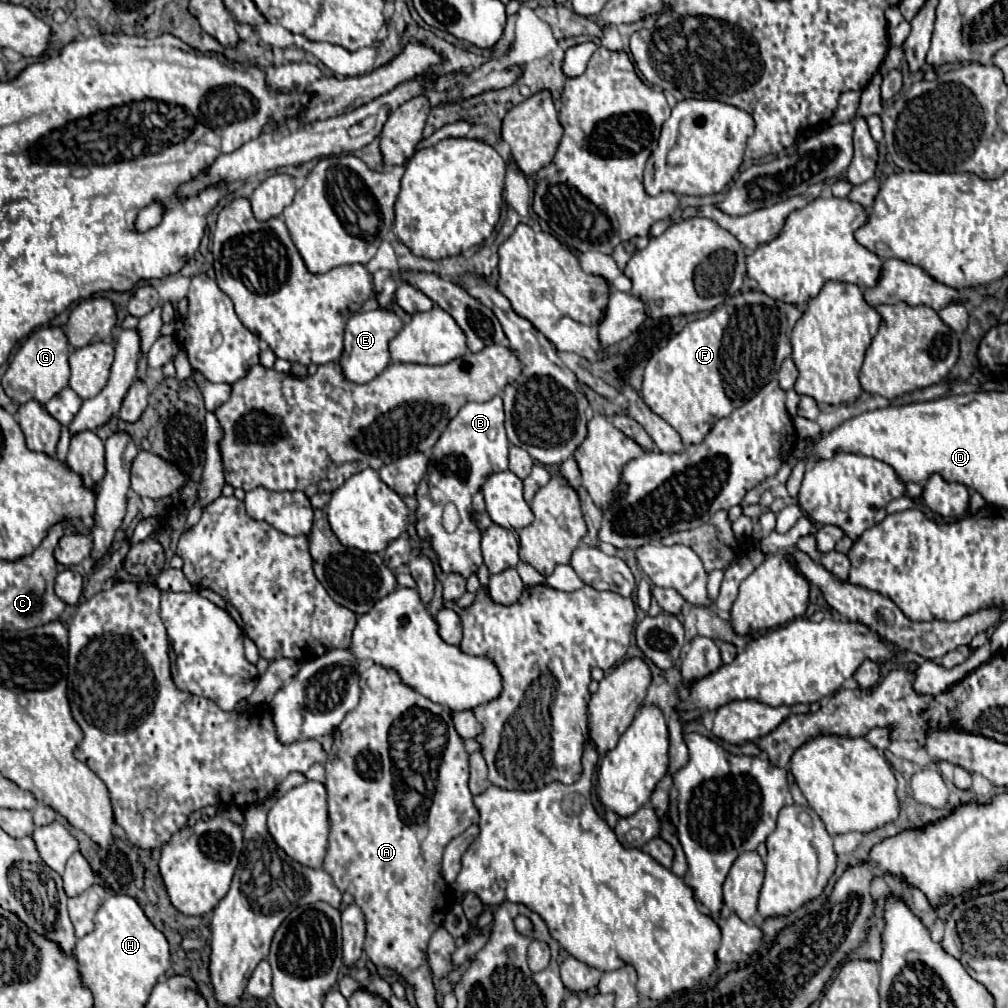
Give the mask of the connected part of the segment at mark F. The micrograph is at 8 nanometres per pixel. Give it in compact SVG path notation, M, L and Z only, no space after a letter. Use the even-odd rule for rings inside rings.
M760 291L736 293L708 317L688 323L680 333L671 336L652 353L652 359L644 369L641 397L656 415L678 431L682 443L700 443L718 419L728 417L734 409L742 407L746 397L752 399L772 379L776 339L780 339L782 333L786 335L786 331L788 323L782 301L776 301Z

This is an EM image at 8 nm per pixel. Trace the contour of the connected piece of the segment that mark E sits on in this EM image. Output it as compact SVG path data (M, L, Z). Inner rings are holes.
M376 309L376 311L366 311L366 313L358 313L350 317L344 329L344 351L340 359L336 361L340 365L342 375L350 383L368 383L378 373L382 373L382 369L390 363L388 341L400 331L400 327L402 327L400 317L390 311Z

